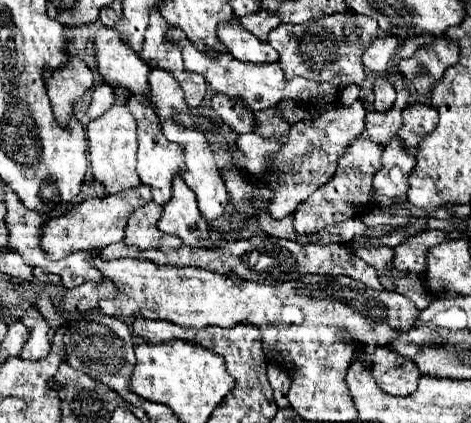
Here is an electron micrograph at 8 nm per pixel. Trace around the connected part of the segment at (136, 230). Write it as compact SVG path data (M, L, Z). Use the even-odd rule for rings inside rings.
M149 202L147 206L141 206L139 210L135 210L135 214L131 214L131 218L127 220L125 226L125 240L129 242L129 246L137 246L141 250L151 249L151 246L171 246L179 248L183 242L177 236L169 236L163 234L157 228L157 220L161 216L161 206Z

